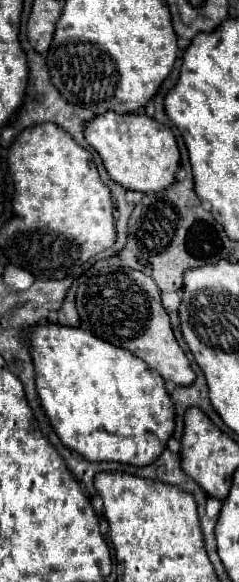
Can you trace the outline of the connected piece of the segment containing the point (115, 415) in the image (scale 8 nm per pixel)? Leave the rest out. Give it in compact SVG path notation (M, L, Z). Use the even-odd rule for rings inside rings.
M42 323L30 335L30 343L34 349L38 397L56 435L68 449L80 453L88 461L118 461L138 467L150 465L162 455L174 433L176 413L164 379L154 369L146 367L146 363L130 351L118 349L76 327Z

